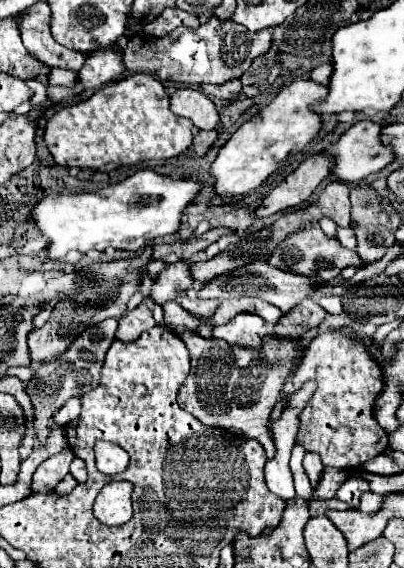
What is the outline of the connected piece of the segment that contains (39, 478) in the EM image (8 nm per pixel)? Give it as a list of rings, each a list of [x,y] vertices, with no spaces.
[[[63,449],[61,453],[45,459],[35,475],[33,475],[33,485],[31,489],[35,493],[47,493],[47,491],[53,491],[55,485],[69,473],[69,465],[71,461],[75,459],[75,455],[71,453],[71,449]]]

